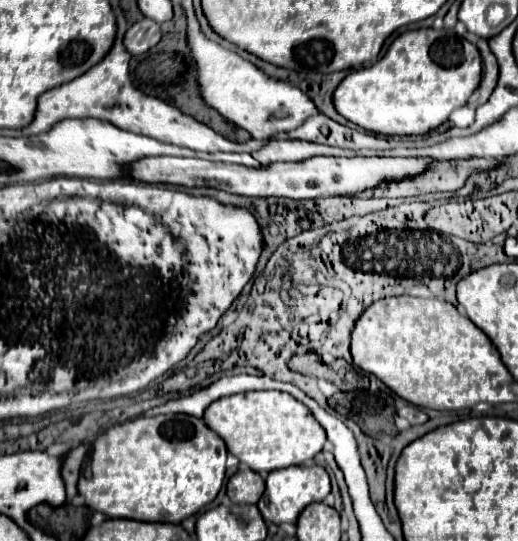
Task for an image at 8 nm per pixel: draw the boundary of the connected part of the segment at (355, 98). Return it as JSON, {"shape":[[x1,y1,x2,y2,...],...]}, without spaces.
{"shape":[[419,28,407,30,393,40,387,54,369,68,351,72,335,90,333,100,335,108,353,124,377,132,377,134,401,134,401,136,417,136,427,134,449,120,449,114,461,106,465,106,471,94,481,84,481,54,475,44,465,38,459,38,451,30,433,30]]}

